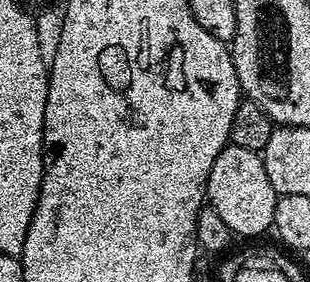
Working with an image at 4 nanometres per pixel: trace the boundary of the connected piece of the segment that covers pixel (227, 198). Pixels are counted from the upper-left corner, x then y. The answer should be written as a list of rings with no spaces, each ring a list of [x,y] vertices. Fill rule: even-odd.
[[[230,144],[215,156],[215,164],[211,164],[211,176],[205,189],[208,209],[219,212],[219,216],[227,223],[227,228],[235,236],[257,240],[260,234],[270,233],[275,220],[275,204],[279,195],[271,188],[271,180],[267,180],[267,168],[263,168],[260,153],[253,147],[241,147]]]

